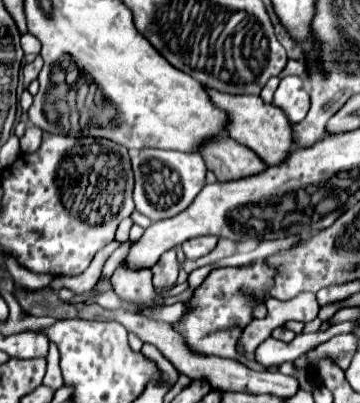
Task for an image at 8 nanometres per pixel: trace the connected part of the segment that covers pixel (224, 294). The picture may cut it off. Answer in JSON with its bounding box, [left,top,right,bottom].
[173,263,273,371]

